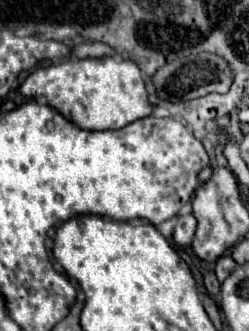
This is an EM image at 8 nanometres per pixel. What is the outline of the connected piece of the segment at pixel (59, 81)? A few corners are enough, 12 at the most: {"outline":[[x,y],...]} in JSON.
{"outline":[[119,57],[35,69],[19,93],[81,129],[151,115],[143,75]]}

